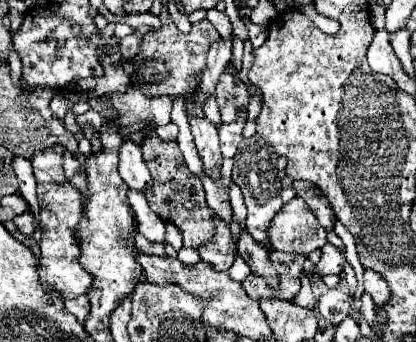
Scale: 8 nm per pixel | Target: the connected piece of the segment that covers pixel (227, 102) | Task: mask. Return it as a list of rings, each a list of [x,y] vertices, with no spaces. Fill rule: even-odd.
[[[222,73],[216,85],[216,101],[220,107],[222,121],[230,123],[234,121],[234,117],[238,117],[238,109],[248,107],[250,103],[248,85],[230,73]]]

